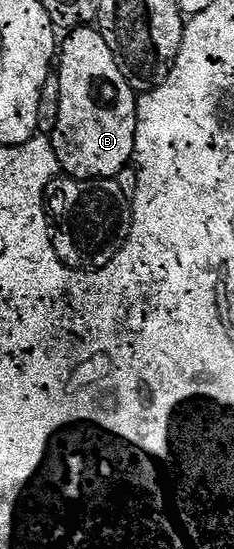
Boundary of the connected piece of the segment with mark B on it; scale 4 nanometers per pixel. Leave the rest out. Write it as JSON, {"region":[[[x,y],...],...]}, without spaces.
{"region":[[[95,27],[70,30],[57,53],[59,114],[55,130],[49,133],[59,168],[68,178],[102,182],[115,179],[135,156],[137,131],[136,90],[121,71],[120,60],[109,51],[102,33]]]}

